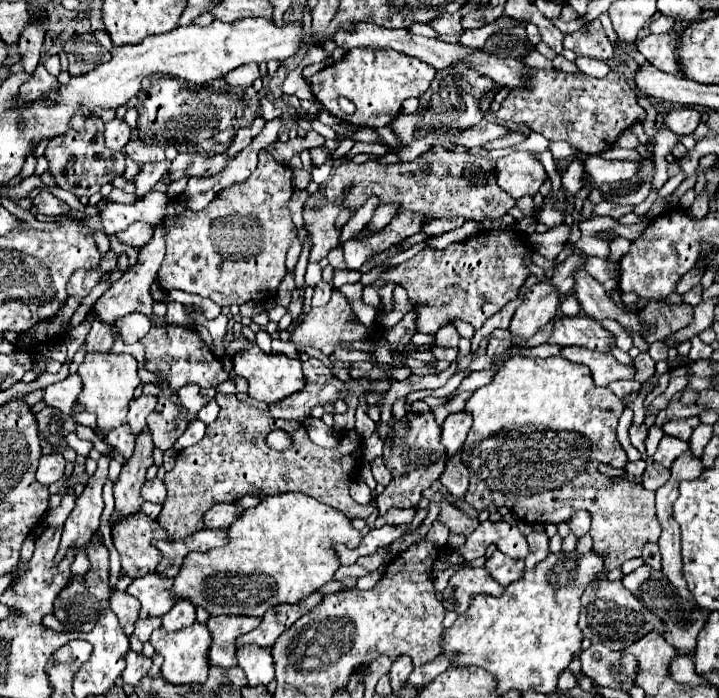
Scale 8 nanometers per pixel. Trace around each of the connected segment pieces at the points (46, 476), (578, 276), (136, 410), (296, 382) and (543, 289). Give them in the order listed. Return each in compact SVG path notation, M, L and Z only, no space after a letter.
M61 454L41 456L39 468L37 468L37 482L41 482L43 486L49 486L57 482L63 476L63 472L65 472L65 458Z
M575 268L573 270L573 278L575 278L575 294L577 294L577 300L581 304L581 308L585 310L587 316L591 316L593 320L603 320L603 318L613 318L617 320L621 326L627 326L635 332L643 332L641 328L641 322L639 322L639 316L635 314L629 314L625 312L621 306L613 304L603 286L587 274L585 268Z
M141 394L139 398L133 398L129 402L129 414L127 414L127 424L131 426L131 432L137 436L141 434L141 430L145 428L145 418L147 418L147 412L151 412L155 408L155 402L157 398L155 396L145 396Z
M249 344L247 350L233 356L233 368L239 376L247 378L249 382L249 396L253 400L261 400L265 404L279 402L281 398L301 390L305 386L303 372L301 372L301 360L283 356L283 354L265 354L257 344Z
M549 282L535 284L527 290L523 304L515 310L509 332L515 338L531 338L543 324L555 318L559 296Z

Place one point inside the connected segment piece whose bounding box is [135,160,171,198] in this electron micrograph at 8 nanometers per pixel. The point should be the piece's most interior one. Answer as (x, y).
(151, 173)

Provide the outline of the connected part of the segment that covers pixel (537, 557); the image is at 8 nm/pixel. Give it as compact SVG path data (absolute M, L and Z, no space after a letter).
M531 532L527 536L527 542L529 542L529 556L525 558L525 568L531 570L549 554L549 538L545 532L541 532L541 534Z

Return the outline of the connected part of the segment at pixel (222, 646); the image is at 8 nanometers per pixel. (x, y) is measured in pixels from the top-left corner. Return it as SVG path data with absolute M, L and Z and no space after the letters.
M211 616L207 628L213 636L213 642L207 650L209 666L233 668L235 660L235 638L251 632L259 626L259 618L251 616Z

